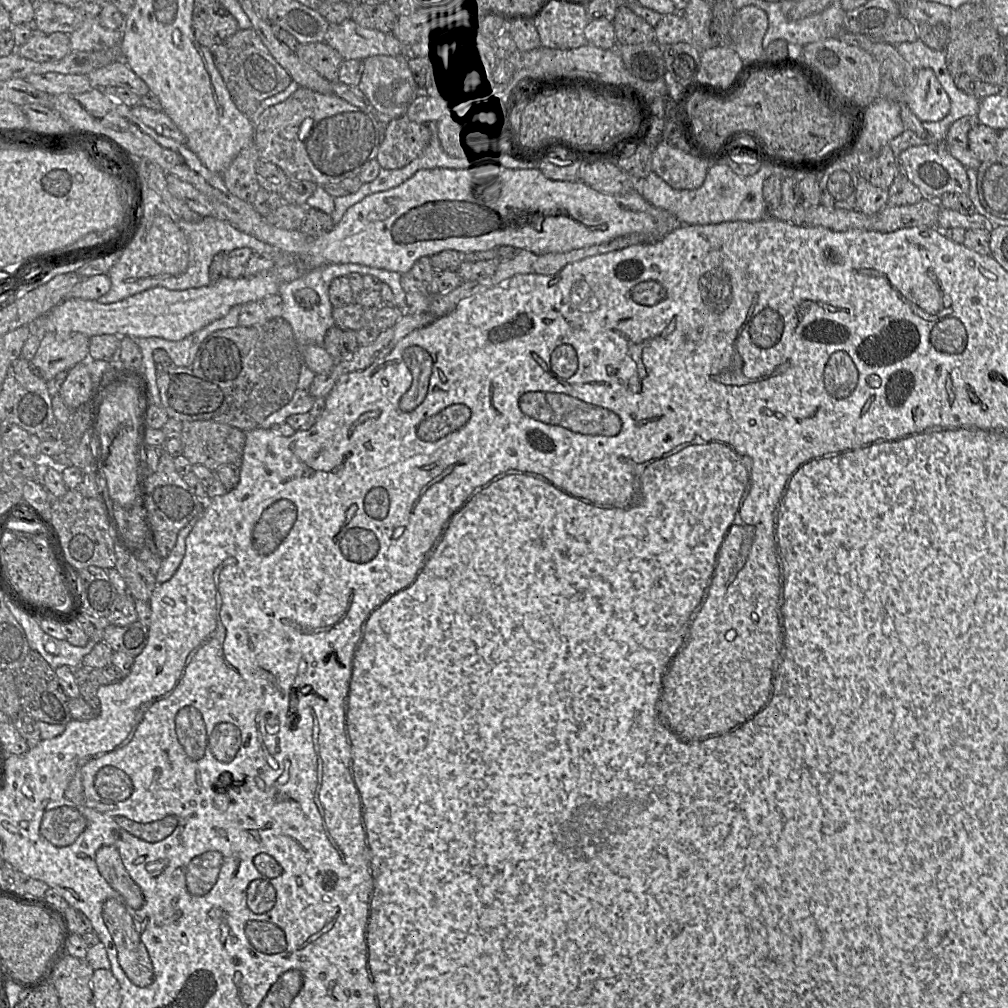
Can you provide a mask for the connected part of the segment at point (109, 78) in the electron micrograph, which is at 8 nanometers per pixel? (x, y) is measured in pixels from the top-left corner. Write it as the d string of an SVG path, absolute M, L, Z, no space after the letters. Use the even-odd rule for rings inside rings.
M116 61L96 69L87 76L93 89L126 87L140 97L150 94L148 85L124 61Z

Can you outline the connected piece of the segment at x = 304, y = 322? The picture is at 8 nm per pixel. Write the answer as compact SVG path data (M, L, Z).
M355 263L329 264L305 271L299 278L283 284L279 289L279 295L283 300L281 318L291 325L299 347L307 344L322 345L326 332L335 325L332 316L334 307L329 299L329 286L333 279L348 276L350 273L358 273L362 276L372 275L387 284L394 294L396 306L405 311L407 293L401 286L402 274L400 273Z

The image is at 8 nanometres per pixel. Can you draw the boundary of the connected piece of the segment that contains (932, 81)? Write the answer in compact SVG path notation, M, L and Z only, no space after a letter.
M930 68L916 71L916 83L909 90L902 91L902 103L916 115L921 122L936 122L947 116L951 108L948 94Z

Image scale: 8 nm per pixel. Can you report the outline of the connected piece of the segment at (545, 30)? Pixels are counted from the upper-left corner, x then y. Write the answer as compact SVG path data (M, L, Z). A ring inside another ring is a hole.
M552 1L534 20L541 46L574 49L587 45L584 29L589 23L586 4Z

